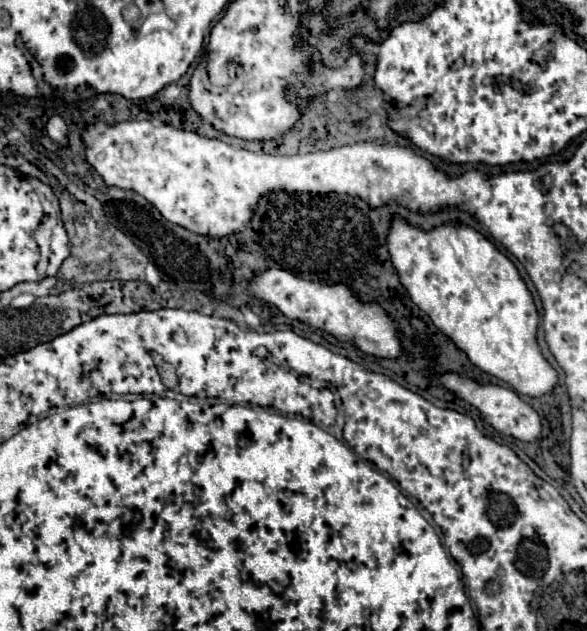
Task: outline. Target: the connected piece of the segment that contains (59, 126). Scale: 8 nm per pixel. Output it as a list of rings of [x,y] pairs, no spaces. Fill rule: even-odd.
[[[53,116],[53,118],[47,122],[47,132],[49,132],[49,138],[51,138],[55,144],[67,146],[69,138],[67,138],[67,126],[65,126],[63,118]]]

